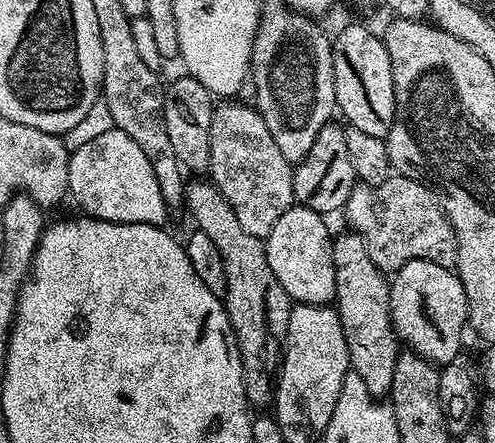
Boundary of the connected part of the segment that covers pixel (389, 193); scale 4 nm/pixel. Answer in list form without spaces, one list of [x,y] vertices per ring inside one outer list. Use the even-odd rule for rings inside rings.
[[[388,176],[375,185],[356,185],[345,207],[347,222],[365,240],[373,264],[384,272],[394,272],[409,260],[433,260],[433,264],[454,267],[457,236],[435,197],[417,180]]]

